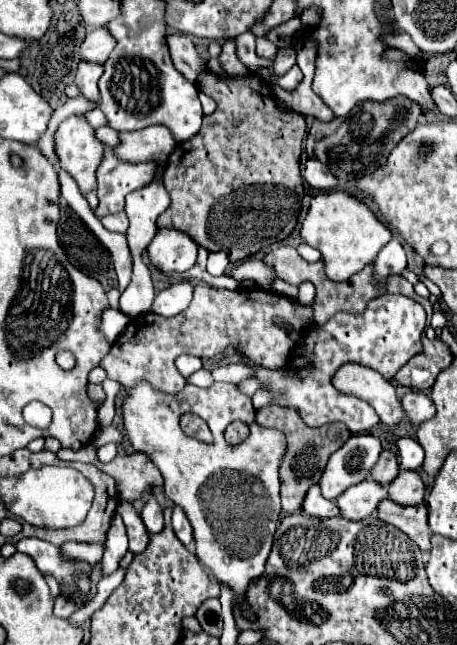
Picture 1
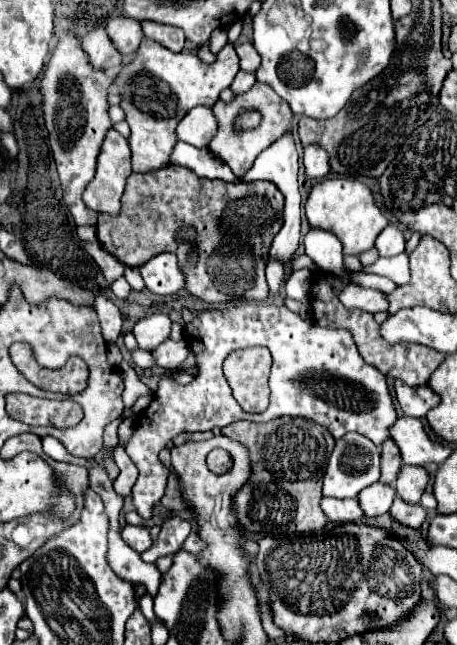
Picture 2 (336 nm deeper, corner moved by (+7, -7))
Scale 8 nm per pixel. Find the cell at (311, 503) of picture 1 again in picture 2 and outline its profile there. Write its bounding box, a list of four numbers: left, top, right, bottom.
[322,499,364,523]

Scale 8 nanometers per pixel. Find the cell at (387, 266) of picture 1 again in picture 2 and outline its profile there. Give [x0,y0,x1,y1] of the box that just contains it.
[376,223,406,257]

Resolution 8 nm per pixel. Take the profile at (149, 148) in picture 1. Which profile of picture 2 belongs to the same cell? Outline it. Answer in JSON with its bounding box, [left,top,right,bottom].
[178,107,218,147]

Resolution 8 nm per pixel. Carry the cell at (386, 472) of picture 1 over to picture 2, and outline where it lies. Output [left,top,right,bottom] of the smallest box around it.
[380,439,402,485]

